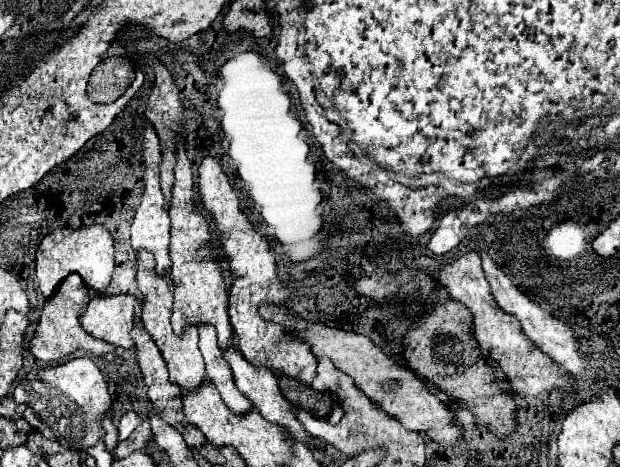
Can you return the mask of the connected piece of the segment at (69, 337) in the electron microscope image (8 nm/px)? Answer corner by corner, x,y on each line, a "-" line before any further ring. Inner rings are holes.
71,273
69,277
65,277
59,283
59,287
55,289
55,293
51,295
51,299
47,299
45,305
43,305
43,309
41,309
41,317
39,317
35,335
33,335
31,343
29,343
29,351
37,359
41,359
41,361
59,361
63,357
69,357
73,351
83,349
87,353
105,355
111,361
115,357
115,347
109,345
109,343
105,343
105,341
95,339
79,323
81,307
85,307
87,301
89,301
89,295
87,295
87,289
85,289
83,279
77,273

